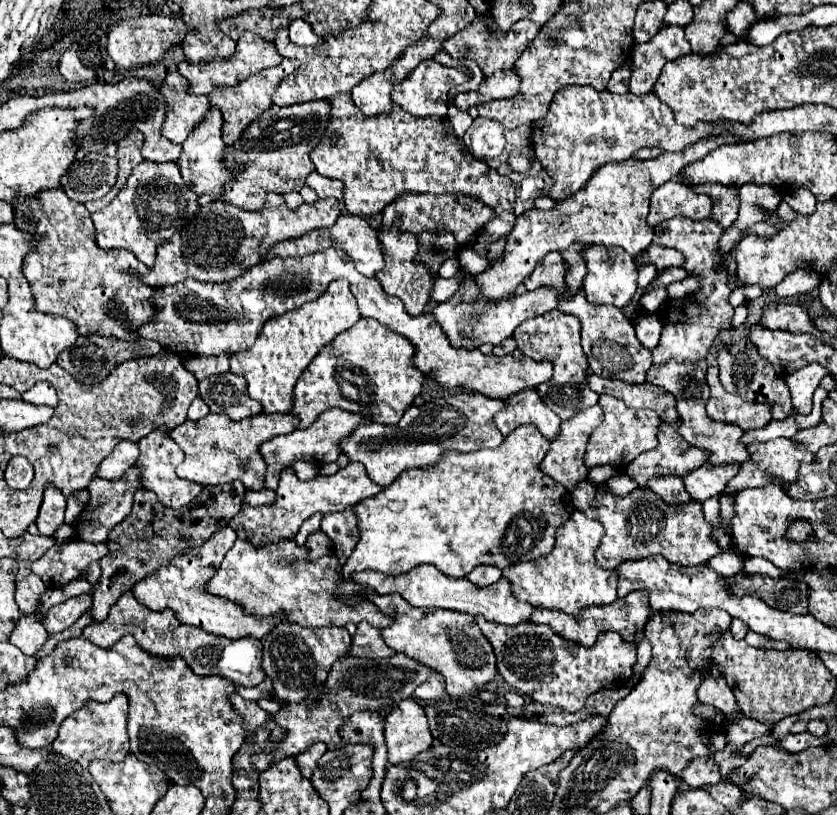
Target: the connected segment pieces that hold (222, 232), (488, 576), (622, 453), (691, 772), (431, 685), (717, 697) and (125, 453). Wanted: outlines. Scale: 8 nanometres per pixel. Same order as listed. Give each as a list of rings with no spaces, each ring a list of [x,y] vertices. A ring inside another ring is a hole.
[[[270,193],[264,207],[258,211],[244,211],[236,205],[222,201],[204,201],[196,217],[176,233],[168,243],[160,245],[156,263],[142,281],[150,287],[176,285],[186,279],[224,283],[240,277],[240,271],[248,271],[264,263],[272,245],[302,237],[308,231],[332,227],[340,215],[340,203],[332,197],[318,199],[314,205],[302,205],[290,211],[282,195]]]
[[[478,565],[470,575],[468,575],[468,579],[474,583],[474,585],[478,585],[478,587],[486,587],[486,585],[492,585],[492,583],[496,583],[498,579],[502,577],[502,569],[496,569],[496,567],[488,567],[488,565]]]
[[[600,395],[598,405],[604,409],[604,421],[590,435],[584,463],[588,469],[598,467],[598,465],[612,465],[616,473],[624,473],[624,469],[628,467],[630,461],[634,461],[634,457],[656,447],[656,433],[660,427],[660,417],[648,409],[644,411],[628,409],[624,401],[610,395]]]
[[[712,757],[708,759],[696,759],[692,761],[680,775],[682,781],[686,781],[690,787],[704,787],[704,785],[714,785],[722,781],[720,771],[716,769],[716,763]]]
[[[434,673],[426,683],[422,683],[416,691],[414,691],[414,697],[420,699],[420,701],[438,701],[446,695],[446,689],[444,689],[444,677],[440,677],[440,673]]]
[[[708,675],[706,681],[700,685],[698,689],[698,699],[706,705],[714,705],[716,709],[720,709],[726,717],[736,715],[736,699],[730,691],[730,687],[726,685],[724,677],[712,677]]]
[[[126,440],[120,441],[113,452],[100,463],[96,477],[102,477],[102,479],[122,477],[126,470],[136,463],[138,455],[137,443]]]

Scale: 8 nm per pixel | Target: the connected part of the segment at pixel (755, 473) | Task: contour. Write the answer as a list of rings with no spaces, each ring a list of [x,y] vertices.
[[[774,439],[774,441],[764,441],[764,443],[752,443],[748,445],[748,453],[750,453],[750,463],[742,463],[740,471],[736,475],[736,479],[732,479],[726,487],[726,493],[736,493],[748,487],[764,487],[770,483],[770,475],[780,477],[784,481],[796,481],[798,471],[804,463],[810,463],[812,457],[816,457],[814,453],[810,453],[808,449],[804,449],[804,445],[792,441],[792,439]]]

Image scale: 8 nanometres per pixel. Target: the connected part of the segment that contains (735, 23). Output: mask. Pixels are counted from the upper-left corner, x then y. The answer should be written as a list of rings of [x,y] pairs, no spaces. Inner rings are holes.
[[[740,1],[740,3],[736,5],[736,9],[730,11],[728,17],[726,17],[728,29],[730,29],[732,33],[736,33],[736,35],[744,35],[746,29],[748,29],[752,23],[756,23],[756,21],[758,21],[758,17],[754,15],[752,7],[750,7],[746,1]]]

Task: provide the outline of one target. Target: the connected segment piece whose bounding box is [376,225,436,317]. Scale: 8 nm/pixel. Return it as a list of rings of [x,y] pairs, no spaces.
[[[394,225],[390,231],[380,229],[380,243],[382,243],[386,267],[376,273],[378,281],[382,283],[382,287],[388,295],[396,295],[398,299],[402,299],[404,309],[408,311],[408,315],[412,315],[412,317],[422,315],[426,311],[428,303],[430,303],[430,293],[434,289],[434,279],[436,277],[432,277],[432,273],[428,273],[428,269],[424,269],[424,265],[420,265],[416,261],[416,253],[418,253],[416,235],[400,233]]]

